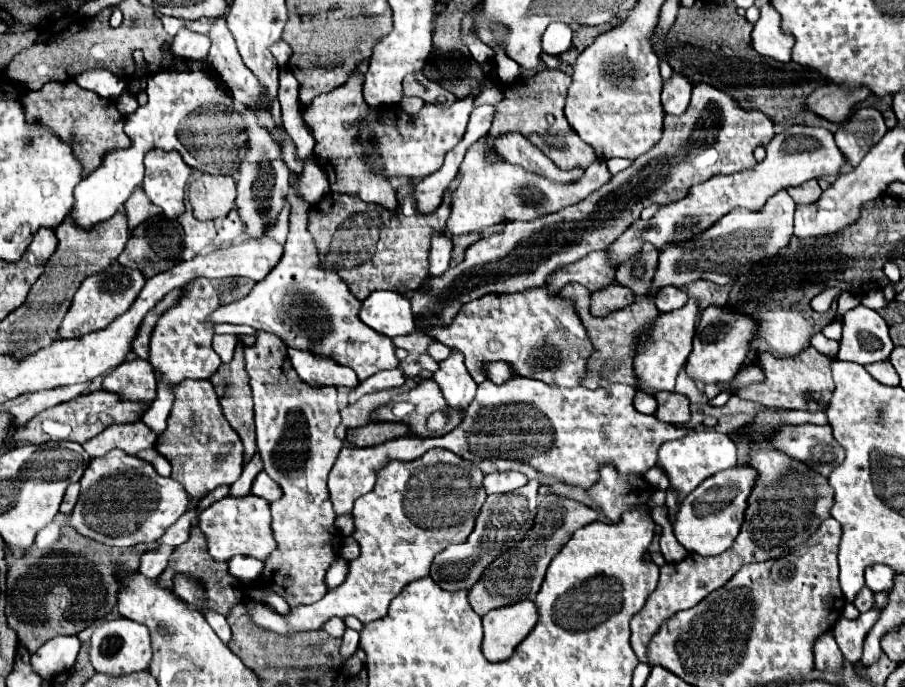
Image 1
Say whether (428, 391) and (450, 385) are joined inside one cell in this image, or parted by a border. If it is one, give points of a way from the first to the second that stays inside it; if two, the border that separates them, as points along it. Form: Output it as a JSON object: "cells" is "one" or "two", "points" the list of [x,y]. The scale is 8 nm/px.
{"cells":"two","points":[[433,378],[433,381],[437,382],[437,385],[441,388],[449,407],[456,410],[464,410]]}

